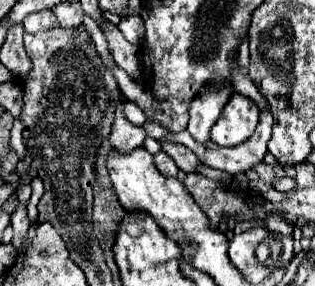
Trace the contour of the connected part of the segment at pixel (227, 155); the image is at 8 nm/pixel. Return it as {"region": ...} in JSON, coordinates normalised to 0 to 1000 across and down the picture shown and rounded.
{"region":[[[829,385],[822,441],[816,441],[810,469],[759,510],[702,517],[702,510],[683,510],[676,497],[657,497],[657,510],[632,510],[632,497],[619,497],[619,483],[606,483],[606,469],[594,469],[594,455],[581,455],[568,469],[530,469],[524,490],[568,497],[568,503],[606,517],[625,538],[625,552],[663,587],[689,587],[689,594],[708,594],[727,608],[759,608],[759,601],[803,587],[810,573],[835,566],[835,545],[848,531],[848,497],[860,483],[860,441],[867,441],[860,392]]]}

